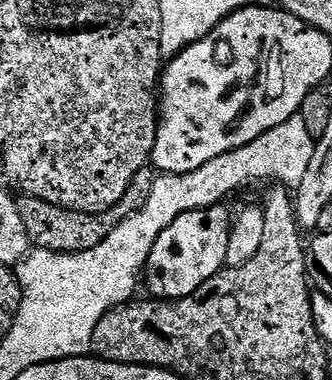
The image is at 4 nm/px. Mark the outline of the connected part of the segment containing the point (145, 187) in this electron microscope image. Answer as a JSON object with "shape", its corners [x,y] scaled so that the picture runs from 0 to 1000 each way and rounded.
{"shape":[[[443,437],[431,447],[419,447],[419,458],[407,458],[407,468],[395,468],[395,479],[383,489],[383,511],[370,511],[370,521],[358,521],[358,532],[346,532],[346,542],[334,553],[301,558],[295,568],[202,553],[166,542],[154,532],[130,532],[102,516],[66,513],[51,526],[51,550],[69,574],[69,595],[81,595],[90,645],[102,655],[127,653],[145,663],[286,658],[286,647],[298,647],[298,637],[310,637],[310,626],[322,626],[322,616],[334,616],[352,603],[358,584],[395,574],[395,563],[419,555],[443,532],[443,521],[455,521],[464,471],[467,453],[458,439]]]}

